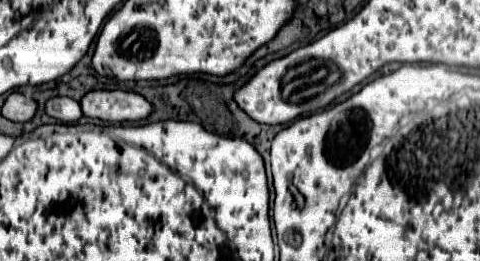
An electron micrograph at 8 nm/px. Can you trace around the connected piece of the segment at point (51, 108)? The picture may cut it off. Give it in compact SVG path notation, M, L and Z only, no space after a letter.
M61 96L51 98L51 100L47 102L45 110L47 110L49 116L57 118L57 120L63 122L63 124L77 124L79 118L83 118L81 104L79 104L77 100L73 100L73 98L65 98L65 96L63 96L63 98L61 98Z

